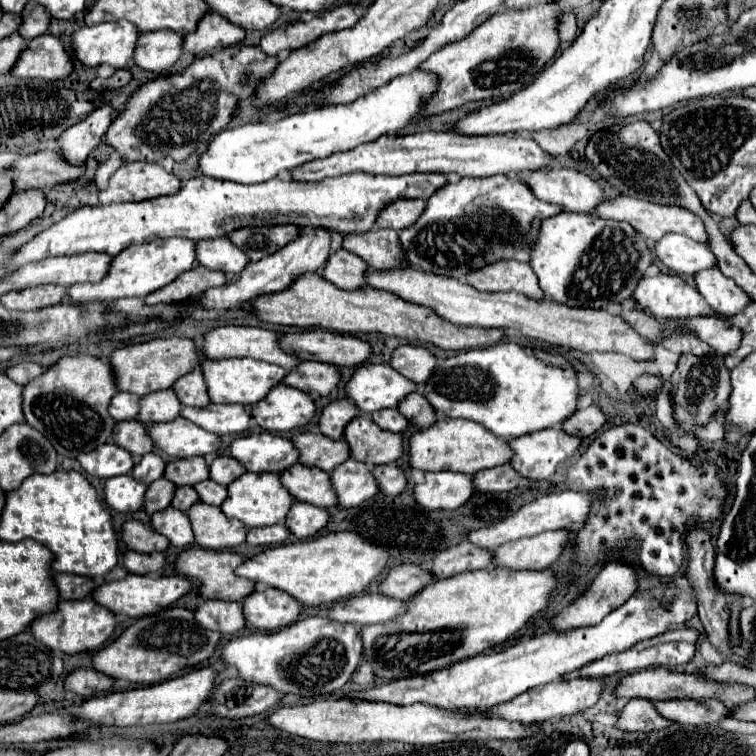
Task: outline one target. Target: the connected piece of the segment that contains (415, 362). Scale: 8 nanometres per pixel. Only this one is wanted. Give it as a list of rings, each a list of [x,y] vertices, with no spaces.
[[[399,346],[393,352],[391,366],[413,382],[427,382],[429,374],[433,374],[433,366],[437,366],[437,358],[423,346]]]

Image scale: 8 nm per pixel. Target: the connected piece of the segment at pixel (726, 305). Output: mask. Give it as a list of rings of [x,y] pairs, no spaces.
[[[719,268],[697,272],[695,286],[699,294],[707,300],[707,304],[715,308],[721,316],[735,316],[749,302],[749,296],[731,278],[723,276]]]

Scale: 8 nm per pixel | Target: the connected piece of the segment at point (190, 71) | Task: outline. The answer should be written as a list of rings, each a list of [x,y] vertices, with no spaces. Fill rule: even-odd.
[[[229,46],[195,60],[183,72],[147,80],[115,116],[105,132],[105,144],[119,152],[127,162],[157,162],[167,156],[175,162],[183,162],[197,148],[209,144],[211,138],[231,122],[233,106],[237,106],[239,100],[249,98],[255,82],[269,76],[277,62],[277,58],[263,54],[255,46]],[[245,74],[249,80],[247,84],[243,84]]]

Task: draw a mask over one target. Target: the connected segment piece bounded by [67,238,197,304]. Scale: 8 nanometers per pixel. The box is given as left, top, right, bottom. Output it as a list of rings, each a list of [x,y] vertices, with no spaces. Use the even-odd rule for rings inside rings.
[[[167,238],[167,240],[153,240],[145,246],[129,246],[121,254],[113,256],[113,262],[101,282],[85,282],[67,288],[67,296],[75,304],[85,302],[111,302],[119,298],[145,298],[147,294],[167,286],[179,274],[197,266],[195,260],[195,244],[185,238]]]

